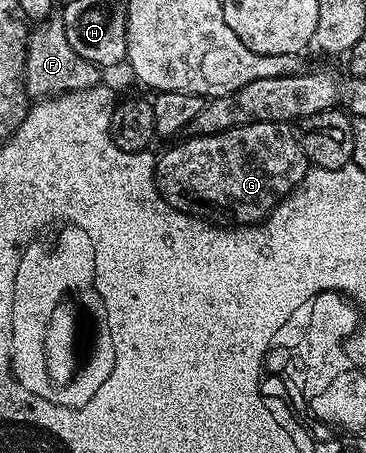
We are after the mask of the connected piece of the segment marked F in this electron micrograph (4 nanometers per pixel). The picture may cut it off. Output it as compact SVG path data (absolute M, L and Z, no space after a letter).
M49 17L37 22L28 37L28 56L24 62L24 89L33 100L39 101L60 95L63 91L90 89L101 82L101 68L78 57L66 41L64 21L60 17Z

